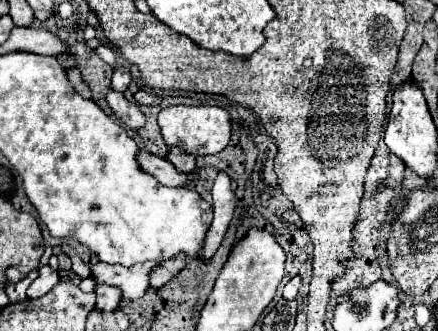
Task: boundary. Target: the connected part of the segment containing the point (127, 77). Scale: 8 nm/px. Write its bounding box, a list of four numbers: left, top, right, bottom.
[111,66,131,92]

